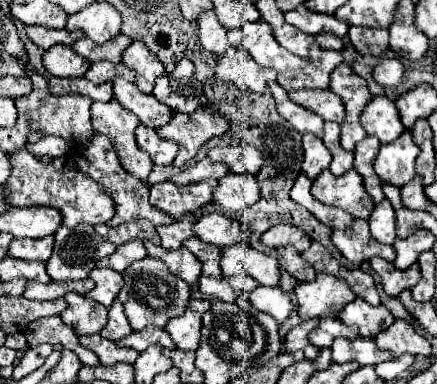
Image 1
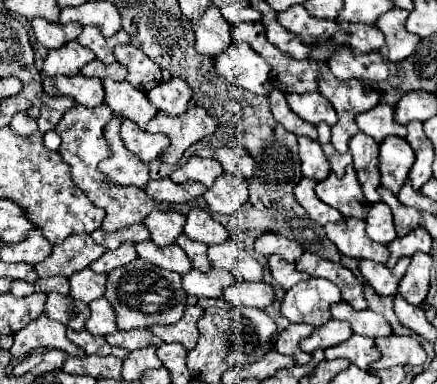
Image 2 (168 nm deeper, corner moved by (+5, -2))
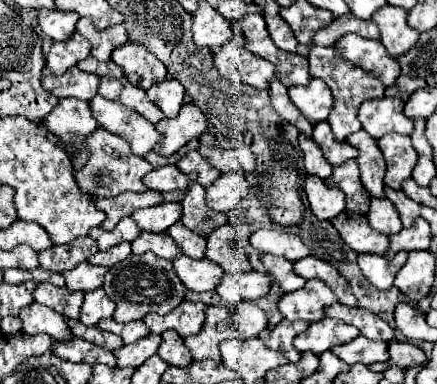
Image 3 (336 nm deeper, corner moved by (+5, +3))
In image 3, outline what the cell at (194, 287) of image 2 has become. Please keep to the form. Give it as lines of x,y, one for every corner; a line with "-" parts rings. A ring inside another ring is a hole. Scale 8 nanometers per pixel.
179,254
173,260
173,268
175,268
175,274
181,278
181,282
193,292
213,290
223,276
221,266
213,264
211,260
205,260
205,258
193,260
185,254

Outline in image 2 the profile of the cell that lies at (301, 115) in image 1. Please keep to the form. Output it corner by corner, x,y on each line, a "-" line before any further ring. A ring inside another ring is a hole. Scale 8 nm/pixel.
269,87
269,101
271,101
271,111
273,111
273,117
291,133
295,135
305,135
309,139
317,139
317,129
299,119
299,115
295,115
289,105
287,105
287,99
285,99
285,93
281,93
279,89
275,87

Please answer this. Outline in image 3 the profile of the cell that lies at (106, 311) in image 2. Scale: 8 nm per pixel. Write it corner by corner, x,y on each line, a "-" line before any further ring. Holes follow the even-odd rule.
103,288
85,292
85,302
81,306
81,322
85,326
95,326
101,318
111,318
115,312
115,302
105,294

